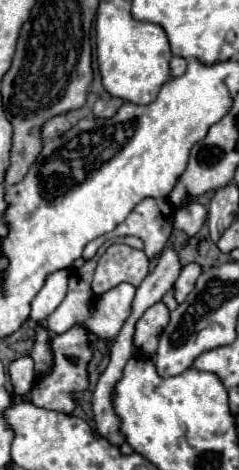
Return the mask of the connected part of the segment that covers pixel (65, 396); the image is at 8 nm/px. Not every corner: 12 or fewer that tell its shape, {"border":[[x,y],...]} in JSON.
{"border":[[72,327],[52,339],[54,367],[30,401],[74,411],[74,391],[88,387],[88,331]]}

